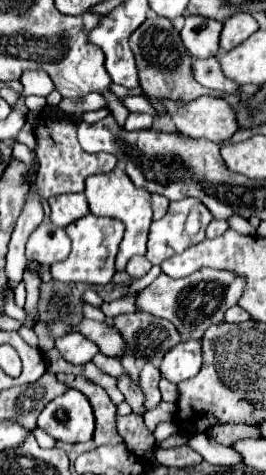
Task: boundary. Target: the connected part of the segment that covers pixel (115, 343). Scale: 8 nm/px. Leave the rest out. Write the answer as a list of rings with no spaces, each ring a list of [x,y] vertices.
[[[83,319],[81,323],[77,323],[77,327],[73,327],[69,331],[85,335],[85,339],[95,343],[99,347],[99,353],[103,353],[105,357],[121,357],[127,349],[125,339],[121,337],[121,333],[117,329],[113,329],[111,321]]]

